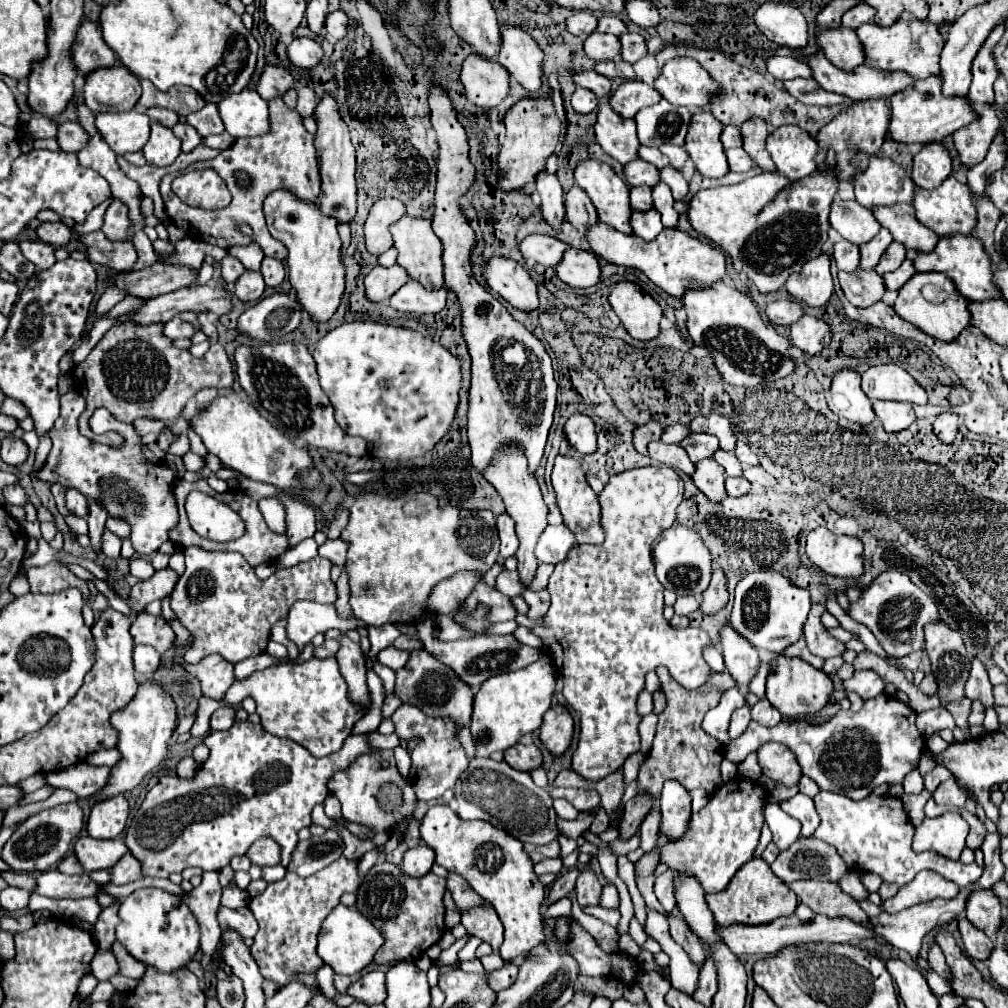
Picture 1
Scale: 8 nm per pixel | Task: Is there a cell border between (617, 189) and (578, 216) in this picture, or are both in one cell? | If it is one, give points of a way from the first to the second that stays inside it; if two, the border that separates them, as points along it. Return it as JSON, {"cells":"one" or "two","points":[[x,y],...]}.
{"cells":"two","points":[[575,184],[579,188],[581,188],[581,190],[585,191],[585,194],[589,196],[591,202],[595,205],[596,211],[598,212],[599,221]]}

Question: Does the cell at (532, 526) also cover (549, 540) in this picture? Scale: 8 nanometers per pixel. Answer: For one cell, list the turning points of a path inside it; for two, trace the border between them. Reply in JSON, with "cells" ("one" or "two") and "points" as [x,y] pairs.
{"cells":"two","points":[[540,563],[535,556],[535,548],[541,532],[548,525]]}

